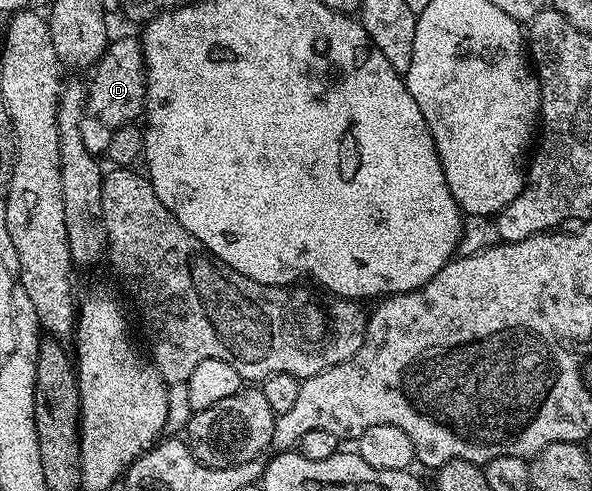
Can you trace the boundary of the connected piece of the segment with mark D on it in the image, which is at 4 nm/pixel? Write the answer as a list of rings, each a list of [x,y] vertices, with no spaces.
[[[114,37],[105,47],[92,74],[93,83],[88,83],[85,107],[81,109],[81,131],[83,144],[87,144],[91,153],[101,156],[104,155],[107,144],[111,144],[111,136],[115,136],[119,128],[142,117],[145,108],[146,76],[145,56],[140,41],[136,37]]]

